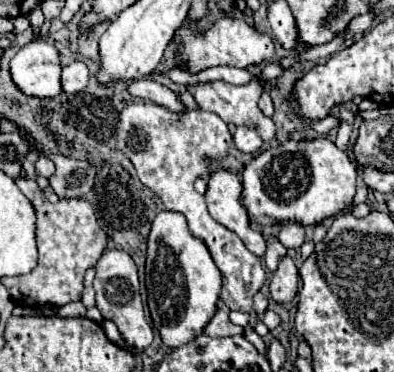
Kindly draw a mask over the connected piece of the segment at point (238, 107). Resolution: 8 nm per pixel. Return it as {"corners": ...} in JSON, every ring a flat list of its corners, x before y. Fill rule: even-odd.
{"corners":[[255,78,253,82,245,84,245,86,233,86,233,84,225,84,225,82,207,82,207,84,197,84,191,86,191,94,195,96,197,104,203,110,209,110,213,114,217,114,223,122,227,124,235,124,235,126,249,126,255,128,259,132,259,136,265,142,271,142,275,138,275,124,271,118,267,118,259,108,257,108,257,100,261,96,263,88,259,84,259,80]]}

